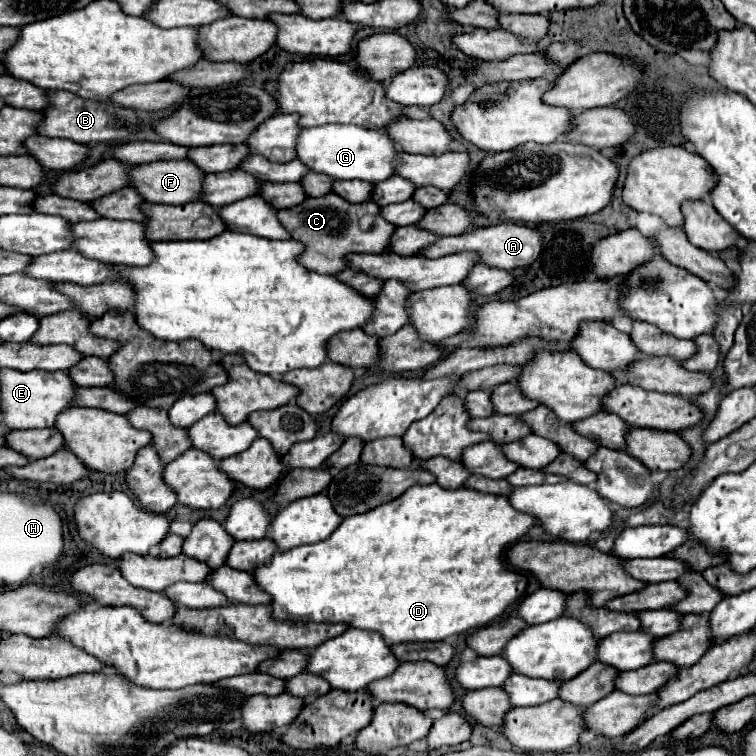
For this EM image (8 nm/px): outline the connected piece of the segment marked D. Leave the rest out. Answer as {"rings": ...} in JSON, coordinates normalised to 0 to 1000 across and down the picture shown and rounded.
{"rings":[[[566,640],[566,643],[545,643],[529,661],[519,661],[519,667],[508,667],[505,672],[495,672],[492,677],[481,677],[481,683],[463,683],[455,685],[452,693],[426,717],[407,720],[407,722],[392,722],[381,730],[362,733],[354,746],[344,749],[336,754],[336,770],[344,780],[360,788],[360,817],[362,820],[394,820],[394,817],[407,817],[413,823],[439,823],[439,825],[458,825],[460,831],[476,831],[476,833],[492,833],[500,836],[513,854],[519,852],[532,852],[532,849],[579,849],[593,841],[603,841],[608,836],[635,831],[648,825],[653,817],[659,817],[677,796],[683,796],[693,780],[696,780],[696,762],[675,754],[675,749],[667,743],[667,728],[685,717],[698,698],[706,696],[706,685],[685,677],[675,669],[672,659],[667,656],[651,656],[651,653],[638,653],[630,648],[619,646],[603,646],[603,648],[590,648],[582,646],[579,640]]]}

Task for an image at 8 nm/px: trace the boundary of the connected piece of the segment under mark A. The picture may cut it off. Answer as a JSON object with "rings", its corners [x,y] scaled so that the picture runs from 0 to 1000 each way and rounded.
{"rings":[[[661,294],[656,299],[643,299],[643,302],[624,302],[614,310],[606,312],[585,312],[566,328],[566,333],[553,333],[566,341],[582,341],[603,333],[630,333],[632,347],[648,349],[651,354],[664,354],[664,357],[683,357],[683,354],[696,354],[701,352],[717,331],[717,312],[714,307],[693,299],[693,296],[677,296],[677,294]]]}

